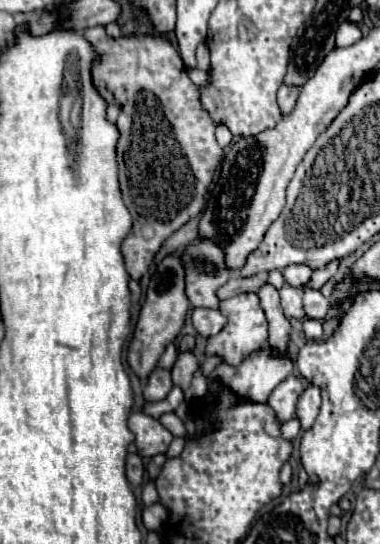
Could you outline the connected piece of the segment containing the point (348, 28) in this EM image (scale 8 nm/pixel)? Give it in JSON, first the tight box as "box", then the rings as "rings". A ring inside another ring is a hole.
{"box":[337,21,363,47],"rings":[[[351,21],[341,23],[341,27],[337,29],[337,45],[339,47],[349,47],[349,45],[357,43],[361,37],[363,37],[361,29],[355,23],[351,23]]]}

